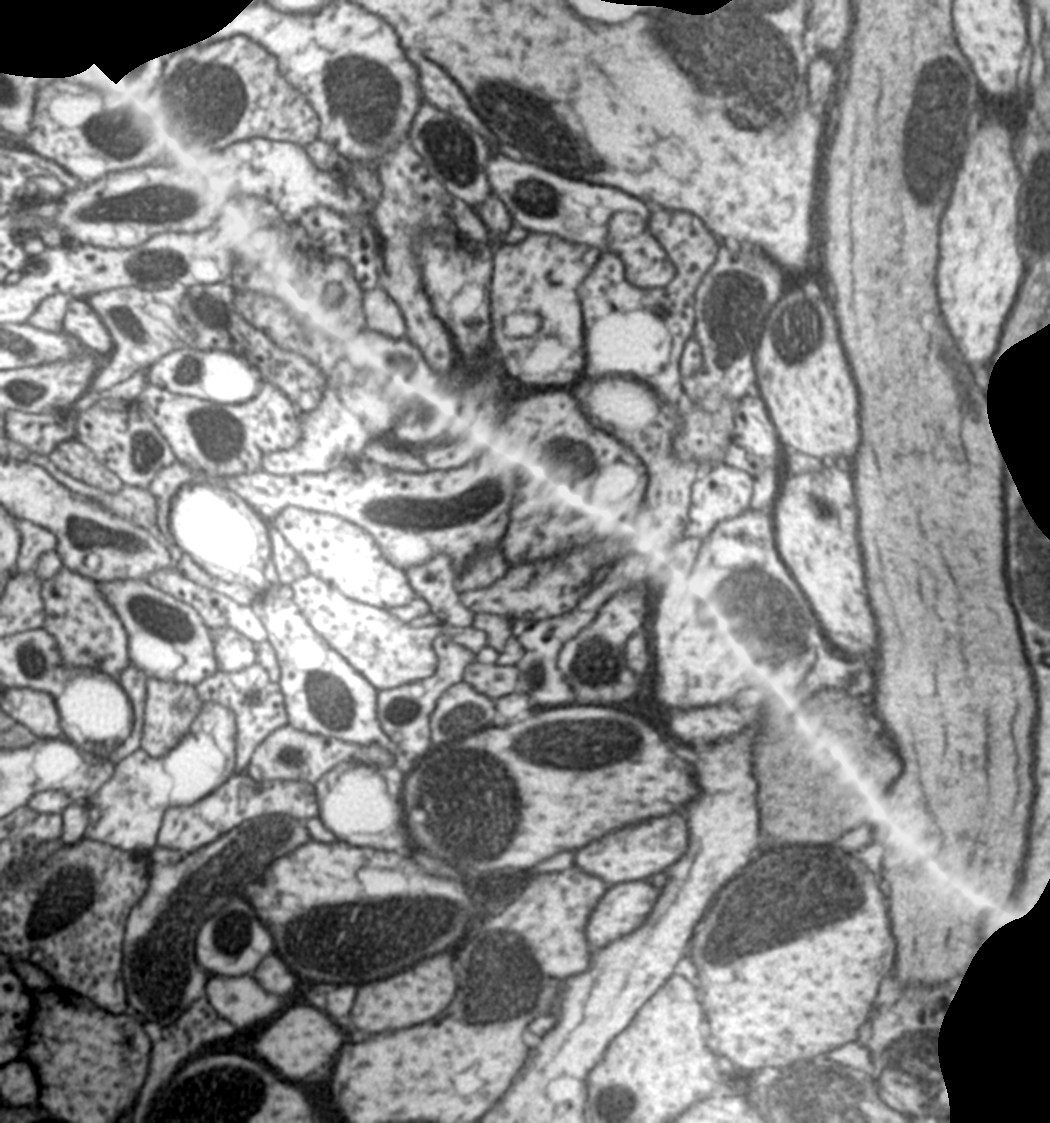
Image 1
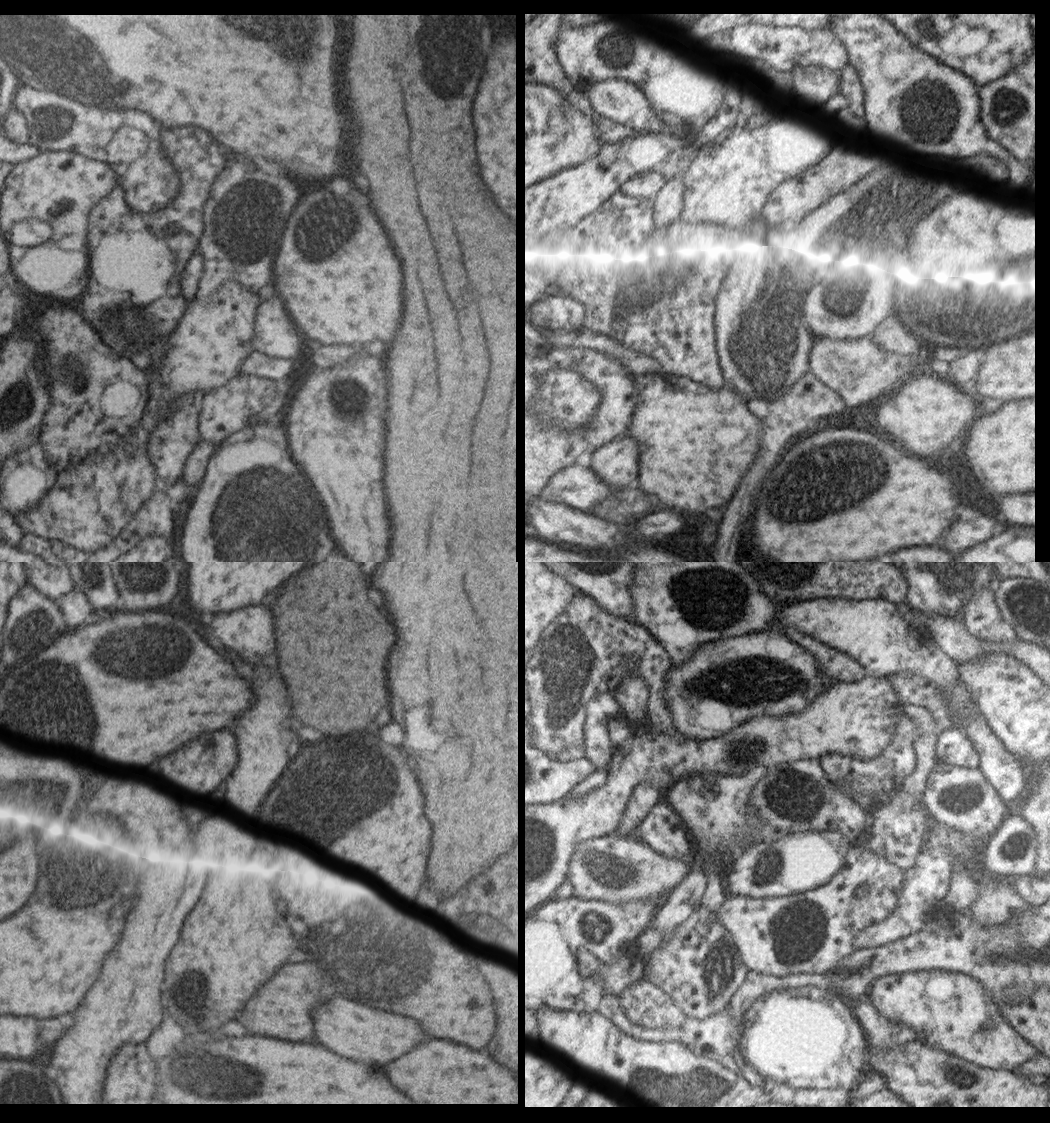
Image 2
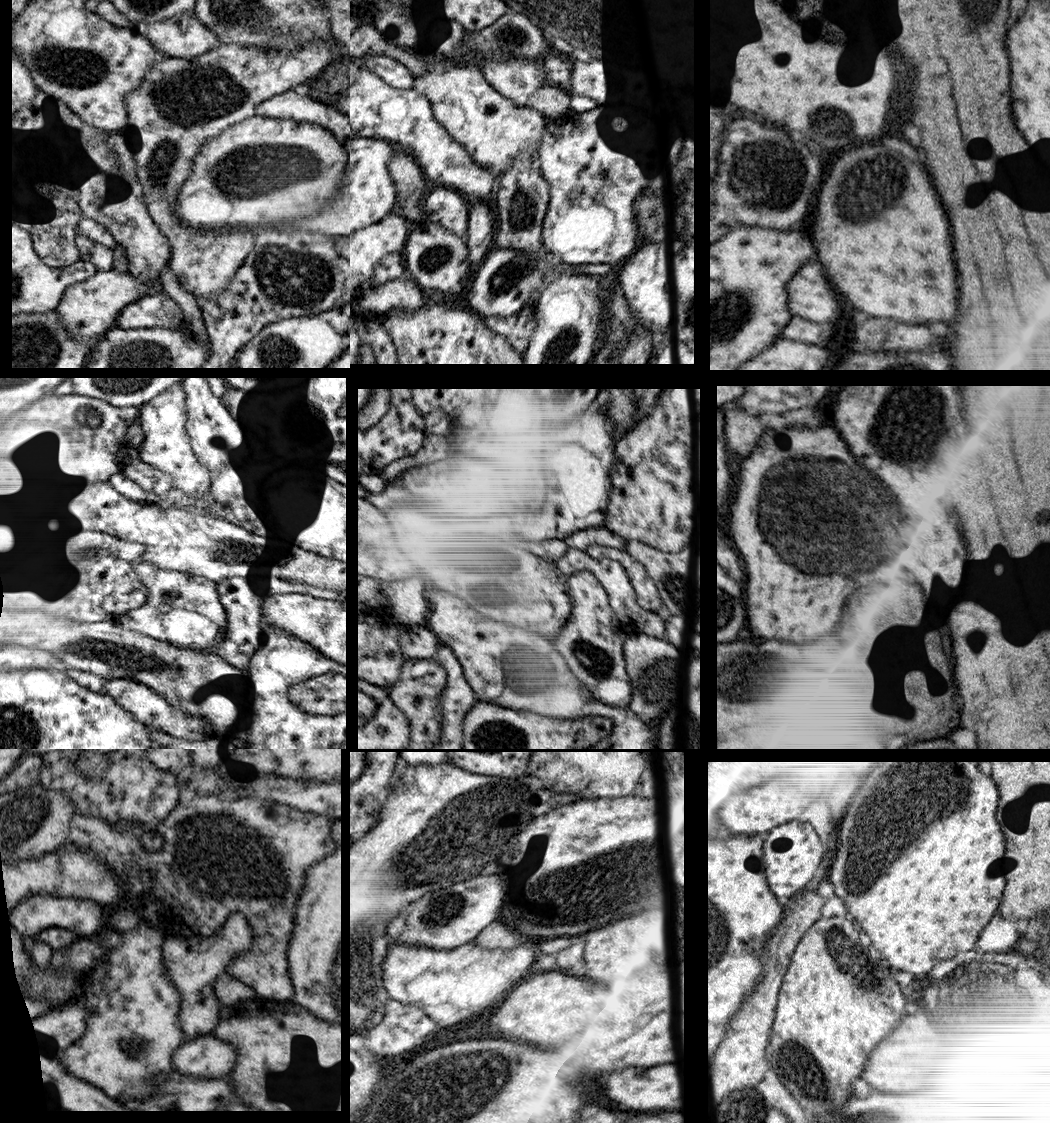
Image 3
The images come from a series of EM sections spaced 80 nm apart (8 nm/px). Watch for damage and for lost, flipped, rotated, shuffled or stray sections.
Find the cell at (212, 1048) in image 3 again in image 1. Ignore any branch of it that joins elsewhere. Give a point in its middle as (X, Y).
(15, 1084)

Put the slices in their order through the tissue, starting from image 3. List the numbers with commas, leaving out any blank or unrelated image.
3, 2, 1

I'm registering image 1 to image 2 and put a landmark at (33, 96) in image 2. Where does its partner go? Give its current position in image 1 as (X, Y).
(510, 168)

